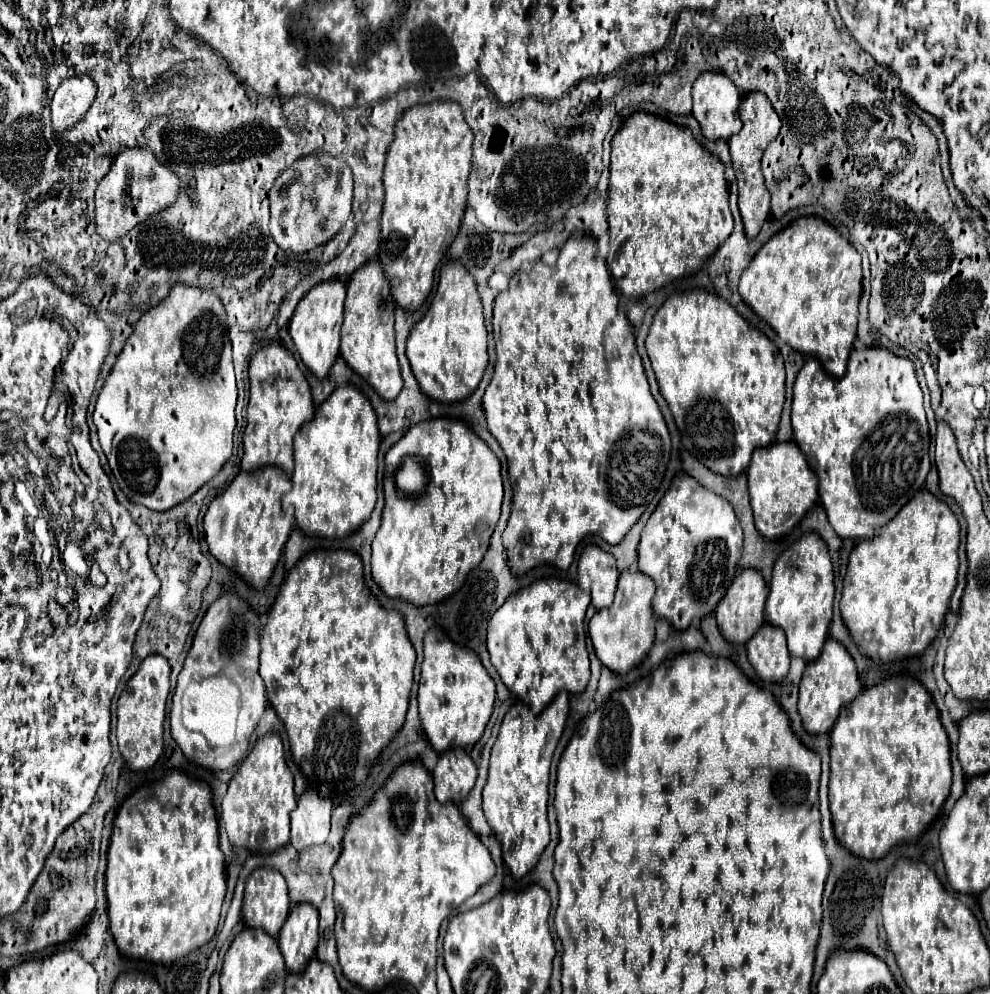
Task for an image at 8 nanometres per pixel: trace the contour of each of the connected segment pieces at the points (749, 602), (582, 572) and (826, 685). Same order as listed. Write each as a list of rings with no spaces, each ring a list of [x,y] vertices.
[[[742,569],[734,577],[732,585],[728,587],[728,593],[716,607],[716,621],[726,641],[746,645],[752,639],[752,633],[756,633],[756,629],[764,623],[766,597],[768,597],[768,587],[756,569]]]
[[[588,545],[578,561],[578,585],[592,595],[596,609],[606,609],[614,601],[618,583],[616,559],[596,545]]]
[[[826,639],[824,649],[816,661],[810,661],[804,669],[804,677],[800,683],[800,699],[798,699],[798,713],[802,717],[802,725],[812,735],[824,735],[832,731],[840,709],[850,705],[856,695],[860,693],[862,685],[858,681],[856,665],[850,653],[834,639]]]

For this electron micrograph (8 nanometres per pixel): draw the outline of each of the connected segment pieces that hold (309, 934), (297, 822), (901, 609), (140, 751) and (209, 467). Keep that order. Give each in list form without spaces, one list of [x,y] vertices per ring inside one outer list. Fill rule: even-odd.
[[[310,903],[294,905],[290,909],[288,921],[284,923],[284,927],[278,935],[278,945],[284,955],[286,969],[290,973],[300,973],[300,969],[304,969],[304,965],[308,965],[308,961],[314,957],[316,945],[318,945],[318,911],[316,911],[316,907],[312,907]]]
[[[306,791],[298,799],[298,807],[292,811],[290,843],[296,851],[326,841],[330,831],[332,801],[320,797],[316,791]]]
[[[924,489],[884,529],[876,529],[872,541],[856,543],[844,577],[840,613],[864,657],[874,663],[894,663],[922,655],[934,641],[956,587],[958,533],[952,509]]]
[[[150,655],[140,663],[140,669],[128,681],[128,693],[118,699],[118,747],[132,771],[148,771],[162,755],[162,729],[166,717],[166,699],[170,691],[170,665],[162,655]]]
[[[176,285],[170,295],[158,303],[156,307],[148,309],[140,321],[136,323],[132,335],[128,337],[124,349],[120,351],[112,371],[104,379],[104,385],[100,389],[96,409],[94,409],[94,423],[98,429],[100,445],[104,449],[104,455],[108,459],[108,465],[120,485],[120,489],[126,493],[126,497],[132,503],[146,505],[148,509],[154,511],[166,511],[182,501],[186,501],[192,493],[196,493],[204,483],[208,483],[220,469],[222,465],[230,459],[232,455],[232,433],[236,427],[236,417],[234,417],[234,407],[236,407],[236,379],[234,379],[234,367],[232,367],[232,351],[230,351],[230,339],[228,339],[228,325],[226,325],[226,313],[220,297],[216,293],[210,293],[206,289],[190,287],[190,285]]]

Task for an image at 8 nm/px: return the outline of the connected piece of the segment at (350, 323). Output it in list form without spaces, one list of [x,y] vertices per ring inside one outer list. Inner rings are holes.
[[[368,261],[368,265],[358,269],[348,279],[346,289],[348,293],[344,302],[344,325],[340,331],[340,357],[344,357],[344,361],[348,361],[348,367],[356,371],[362,379],[366,379],[374,387],[374,391],[384,397],[384,401],[392,401],[402,389],[402,377],[394,345],[396,303],[392,299],[390,285],[384,277],[380,263]]]

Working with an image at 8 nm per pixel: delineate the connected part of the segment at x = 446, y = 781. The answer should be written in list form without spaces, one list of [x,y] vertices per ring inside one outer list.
[[[450,749],[440,755],[432,777],[436,799],[460,805],[476,783],[476,765],[464,749]]]

